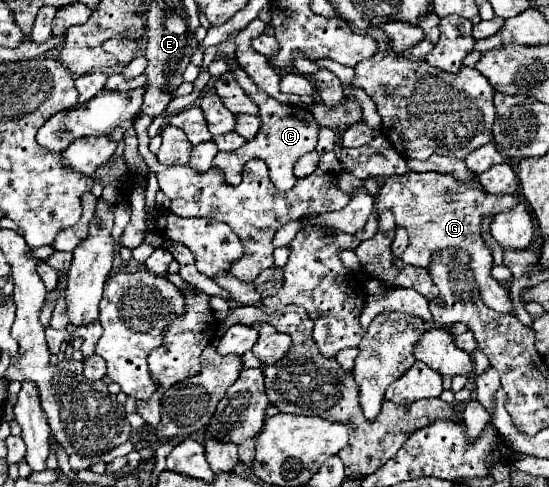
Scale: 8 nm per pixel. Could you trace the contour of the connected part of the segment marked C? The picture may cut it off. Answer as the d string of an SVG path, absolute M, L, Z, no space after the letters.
M230 60L230 64L234 66L234 76L236 76L238 84L258 104L258 108L260 108L258 116L262 120L262 128L260 128L260 132L258 132L258 136L254 140L244 142L244 146L240 146L238 150L234 150L234 152L218 152L212 164L218 166L224 172L224 178L226 178L228 184L238 184L240 182L242 166L248 160L252 160L252 158L260 158L260 160L264 160L268 164L270 178L272 178L274 186L278 190L286 192L298 180L294 176L294 164L296 164L296 160L316 148L318 122L312 118L312 114L304 114L304 112L308 112L306 108L302 108L302 106L290 106L290 104L280 104L274 98L270 98L268 94L264 94L262 90L258 90L256 84L244 74L244 70L238 66L236 60Z

